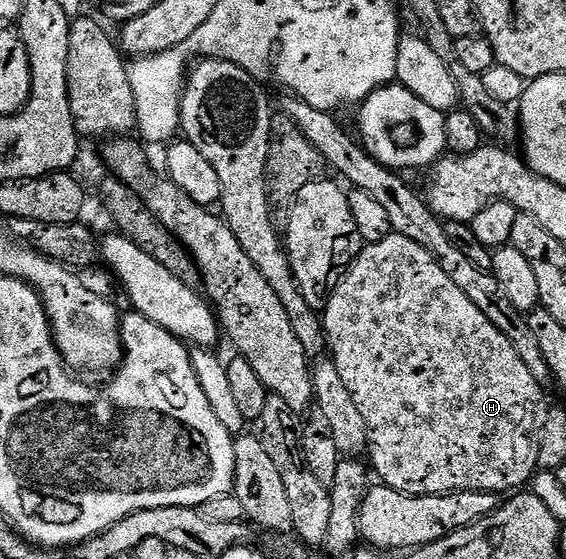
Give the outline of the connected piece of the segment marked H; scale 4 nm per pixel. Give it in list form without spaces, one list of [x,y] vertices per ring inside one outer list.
[[[394,233],[385,237],[385,241],[366,244],[331,294],[329,305],[321,312],[321,318],[330,352],[335,353],[333,362],[345,380],[349,393],[353,393],[353,401],[357,401],[361,417],[365,417],[366,454],[371,455],[370,466],[376,476],[379,474],[378,482],[382,486],[392,487],[406,495],[452,495],[454,491],[511,493],[526,488],[523,486],[532,482],[533,476],[539,471],[539,438],[549,410],[547,395],[543,392],[544,384],[533,373],[529,373],[529,365],[521,361],[509,337],[497,329],[487,314],[477,309],[477,305],[473,305],[473,301],[469,301],[469,297],[465,297],[465,293],[449,279],[433,253],[416,241]]]

